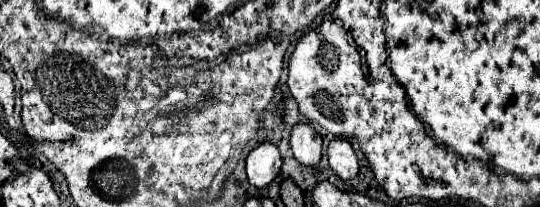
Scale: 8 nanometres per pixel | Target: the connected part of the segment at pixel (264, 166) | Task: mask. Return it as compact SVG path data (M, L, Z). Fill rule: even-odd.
M262 143L246 159L246 173L250 185L258 189L268 189L270 183L282 171L282 157L276 145Z

